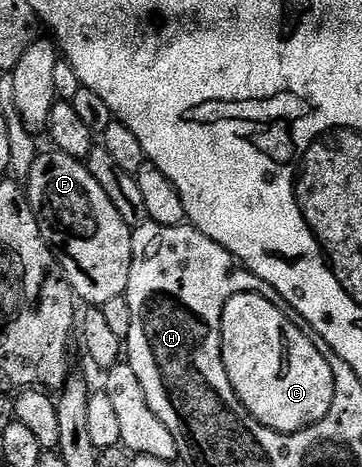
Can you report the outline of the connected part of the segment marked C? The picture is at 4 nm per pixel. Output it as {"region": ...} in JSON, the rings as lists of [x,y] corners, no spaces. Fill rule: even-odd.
{"region":[[[241,292],[233,295],[225,304],[224,317],[221,318],[222,357],[225,368],[228,370],[229,381],[235,386],[242,404],[253,414],[254,420],[260,421],[262,425],[268,426],[270,429],[290,435],[314,425],[327,416],[328,410],[332,406],[332,399],[335,398],[335,380],[329,357],[325,353],[323,355],[320,352],[321,347],[316,342],[315,345],[278,307],[280,306],[275,301],[264,298],[258,292]]]}

